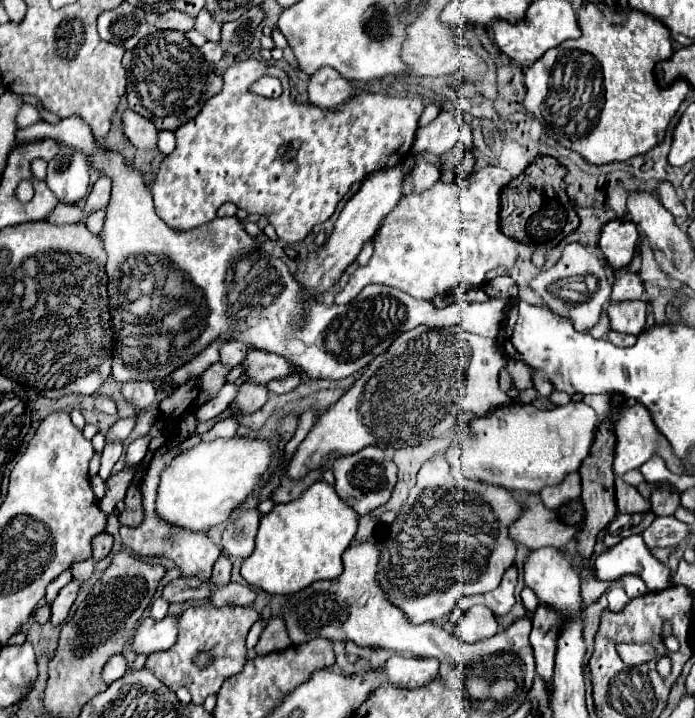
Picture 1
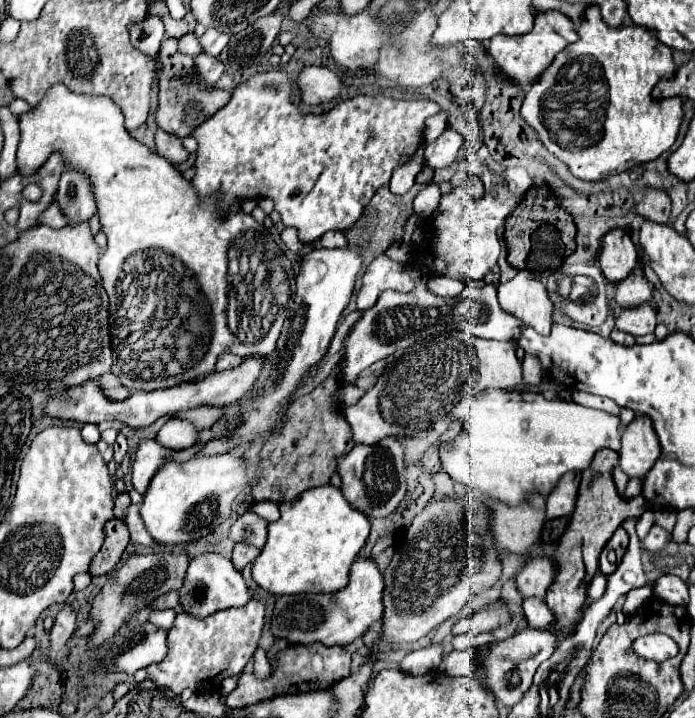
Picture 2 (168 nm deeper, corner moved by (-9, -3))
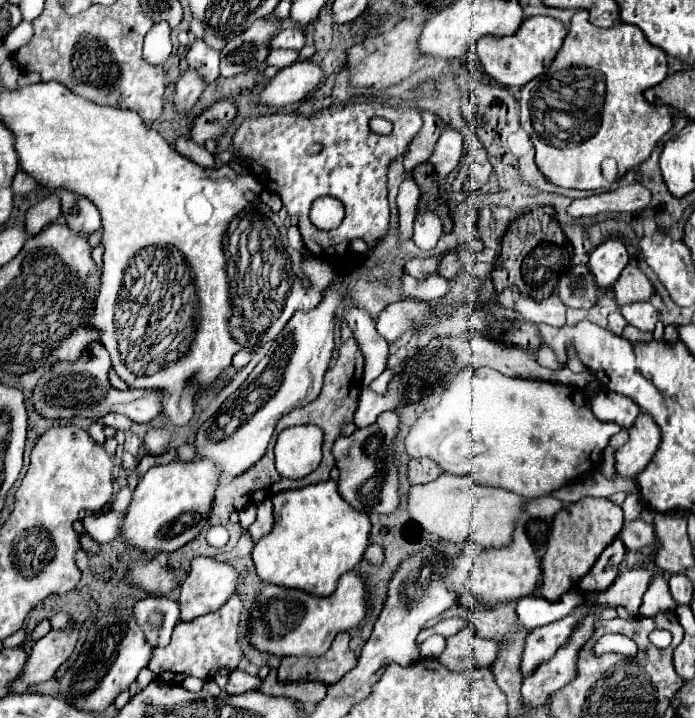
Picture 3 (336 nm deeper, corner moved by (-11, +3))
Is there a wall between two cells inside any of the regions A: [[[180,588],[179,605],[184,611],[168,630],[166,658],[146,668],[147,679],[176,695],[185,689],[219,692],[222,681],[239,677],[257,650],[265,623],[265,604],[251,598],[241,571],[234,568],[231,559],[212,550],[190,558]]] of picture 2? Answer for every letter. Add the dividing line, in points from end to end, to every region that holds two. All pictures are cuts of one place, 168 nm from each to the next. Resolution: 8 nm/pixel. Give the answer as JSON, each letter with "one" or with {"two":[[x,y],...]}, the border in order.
{"A":{"two":[[250,597],[241,606],[229,606],[203,618],[183,612]]}}

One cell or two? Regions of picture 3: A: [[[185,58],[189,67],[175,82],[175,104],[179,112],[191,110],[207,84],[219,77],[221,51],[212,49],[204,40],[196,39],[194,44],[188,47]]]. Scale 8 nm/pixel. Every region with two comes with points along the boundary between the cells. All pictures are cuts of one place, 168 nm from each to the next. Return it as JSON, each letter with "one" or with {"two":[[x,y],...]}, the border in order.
{"A":{"two":[[189,66],[192,66],[200,74],[206,84]]}}

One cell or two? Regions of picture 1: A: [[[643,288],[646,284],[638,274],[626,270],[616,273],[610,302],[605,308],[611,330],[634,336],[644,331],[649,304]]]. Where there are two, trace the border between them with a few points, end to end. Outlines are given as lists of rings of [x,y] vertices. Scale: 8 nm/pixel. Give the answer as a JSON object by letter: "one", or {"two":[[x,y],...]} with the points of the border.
{"A":{"two":[[644,298],[627,300],[610,301]]}}

